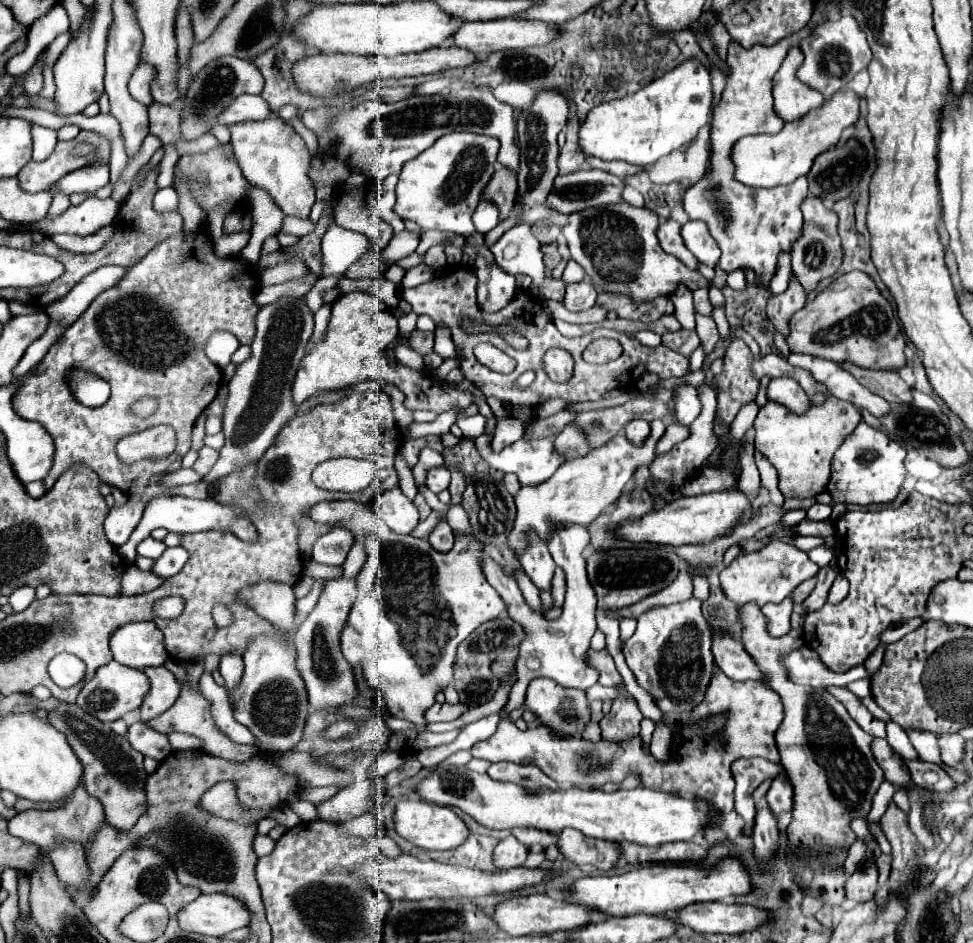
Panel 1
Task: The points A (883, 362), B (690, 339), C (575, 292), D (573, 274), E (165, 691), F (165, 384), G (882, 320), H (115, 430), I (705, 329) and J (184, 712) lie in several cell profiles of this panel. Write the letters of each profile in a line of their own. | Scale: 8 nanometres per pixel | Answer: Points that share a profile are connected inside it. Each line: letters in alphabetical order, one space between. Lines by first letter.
A G
B
C
D
E
F H
I
J

